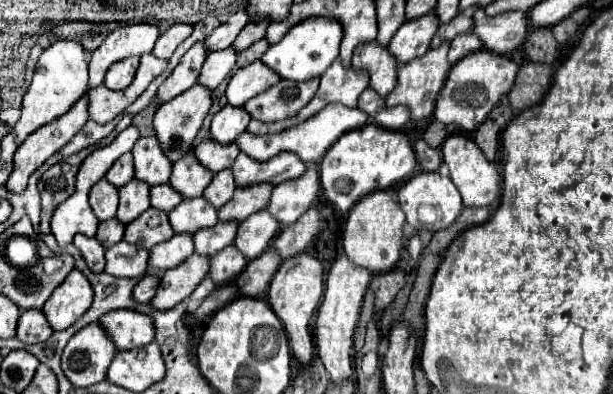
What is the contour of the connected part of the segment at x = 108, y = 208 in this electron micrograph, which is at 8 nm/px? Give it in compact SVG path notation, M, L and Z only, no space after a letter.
M101 179L89 191L89 203L91 203L91 209L99 221L113 219L117 213L117 203L119 203L117 189L111 187L111 183L107 183L105 179Z

